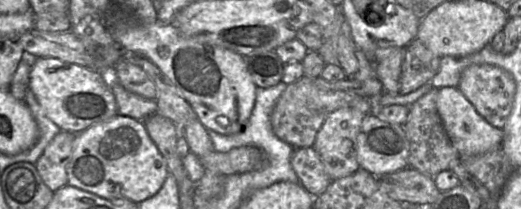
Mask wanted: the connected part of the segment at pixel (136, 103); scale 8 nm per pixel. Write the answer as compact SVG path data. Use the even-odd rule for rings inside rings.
M115 67L101 71L105 82L112 90L117 107L117 114L128 116L143 121L148 116L157 112L155 100L141 97L126 90L118 81L115 75Z

